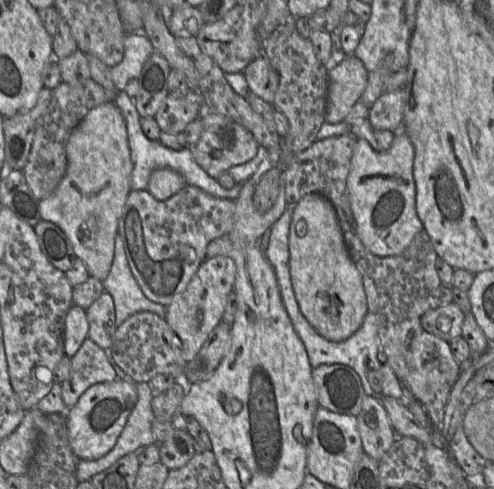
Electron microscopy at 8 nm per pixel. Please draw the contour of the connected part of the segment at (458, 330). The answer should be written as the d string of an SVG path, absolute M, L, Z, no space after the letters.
M454 302L429 310L421 318L422 328L450 342L462 336L464 312Z

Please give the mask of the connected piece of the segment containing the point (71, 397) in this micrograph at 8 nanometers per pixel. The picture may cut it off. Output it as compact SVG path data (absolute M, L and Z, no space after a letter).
M87 337L71 357L69 376L61 383L63 402L70 409L91 386L116 379L116 373L106 358L106 351Z

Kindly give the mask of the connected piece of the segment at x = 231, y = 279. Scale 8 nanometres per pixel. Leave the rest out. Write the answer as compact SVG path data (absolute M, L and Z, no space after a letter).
M223 255L206 258L184 291L166 307L165 321L180 339L186 362L194 359L212 330L222 321L227 297L234 290L235 279L233 259Z

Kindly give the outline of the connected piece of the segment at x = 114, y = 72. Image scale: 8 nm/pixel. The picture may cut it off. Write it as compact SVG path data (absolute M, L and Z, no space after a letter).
M144 31L126 34L122 61L110 68L112 81L118 91L123 91L131 79L138 79L148 58L155 52Z

